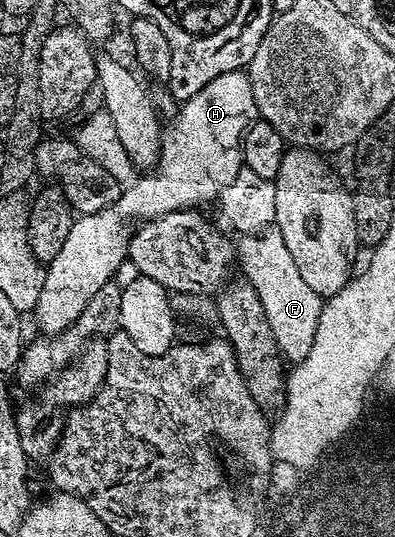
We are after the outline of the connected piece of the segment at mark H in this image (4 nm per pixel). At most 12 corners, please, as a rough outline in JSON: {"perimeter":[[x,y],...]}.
{"perimeter":[[245,72],[181,102],[158,164],[74,219],[38,325],[68,328],[129,256],[131,228],[221,198],[259,116]]}

